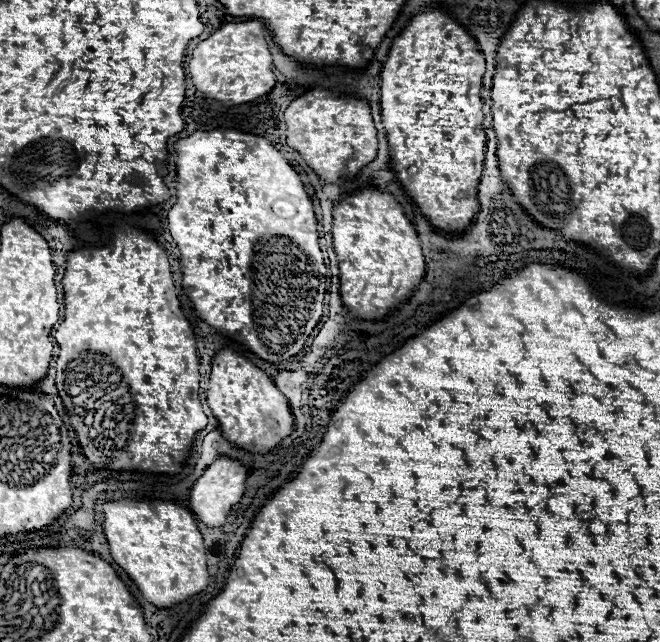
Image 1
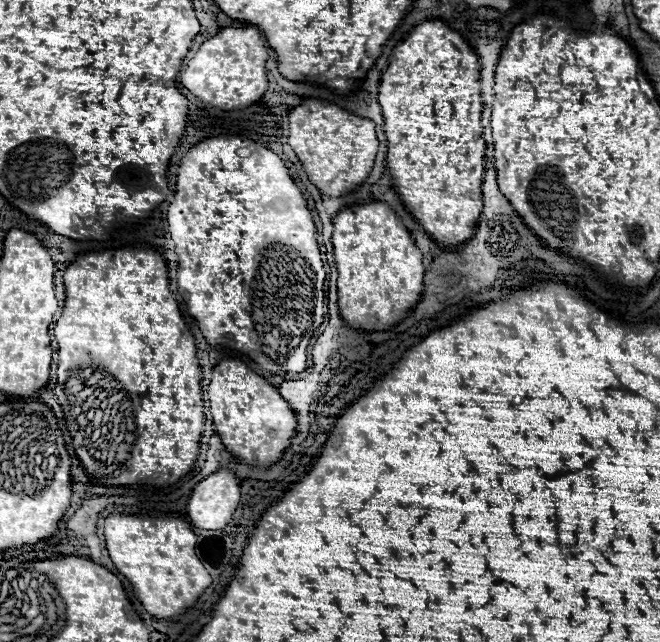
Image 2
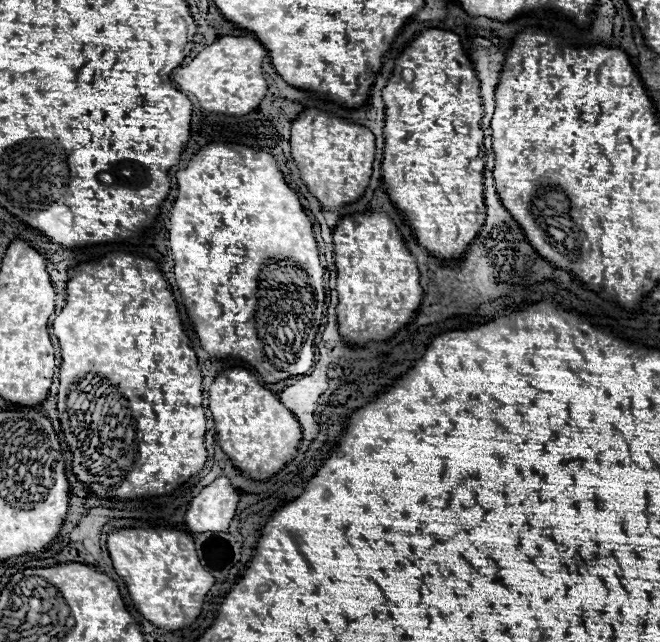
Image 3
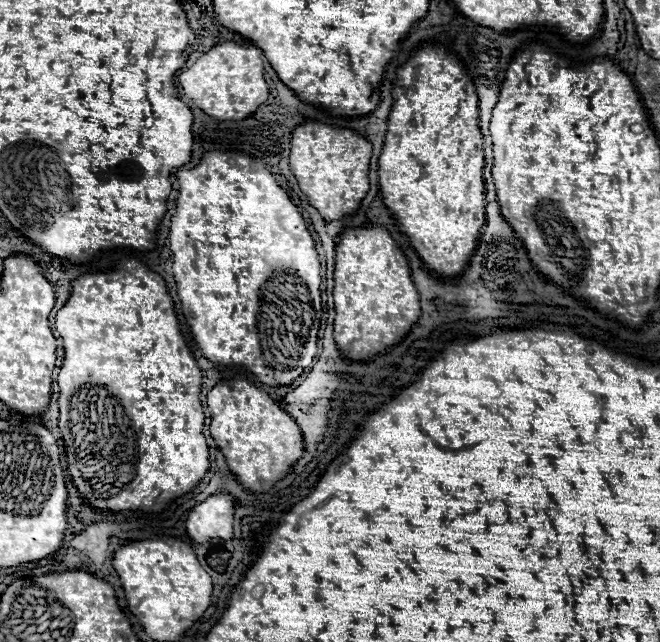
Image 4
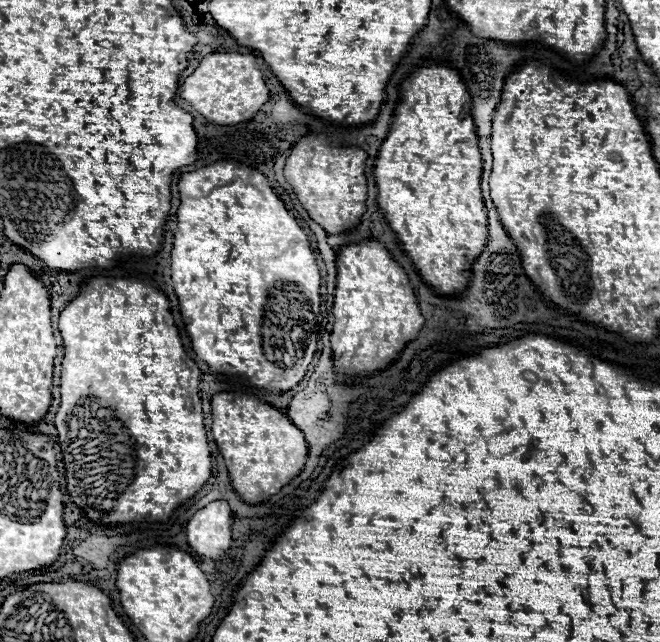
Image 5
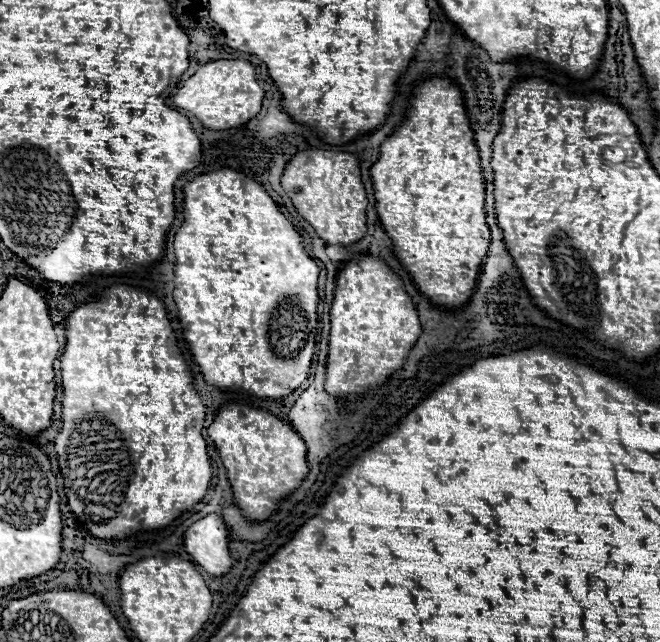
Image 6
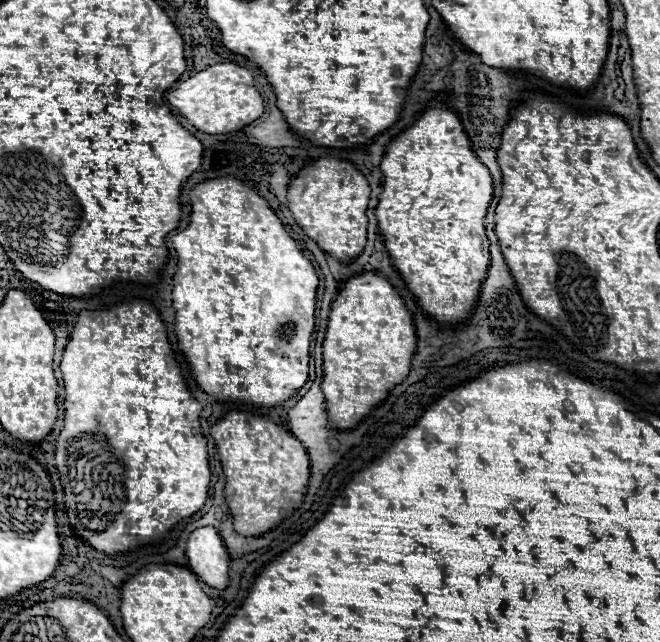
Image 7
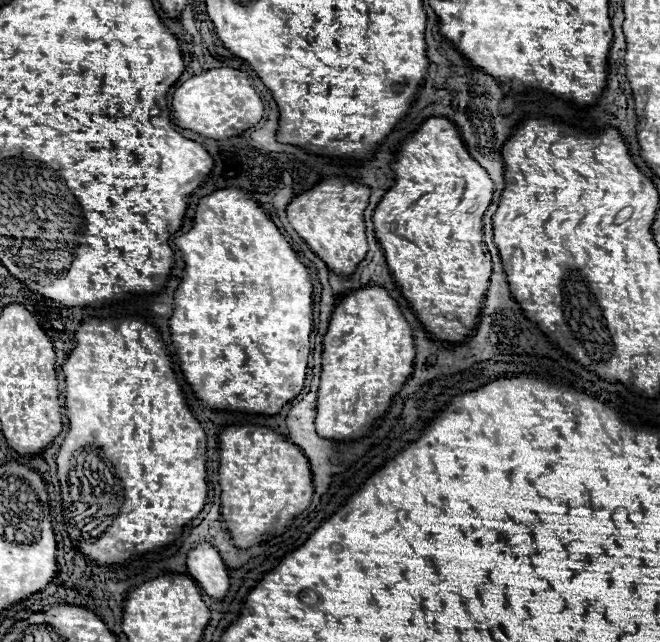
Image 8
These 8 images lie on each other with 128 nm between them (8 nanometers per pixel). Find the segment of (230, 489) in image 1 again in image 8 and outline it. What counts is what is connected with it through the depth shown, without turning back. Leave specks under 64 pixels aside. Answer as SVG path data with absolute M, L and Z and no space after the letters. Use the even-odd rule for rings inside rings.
M198 542L188 552L188 574L212 598L222 598L230 588L228 568L210 542Z

